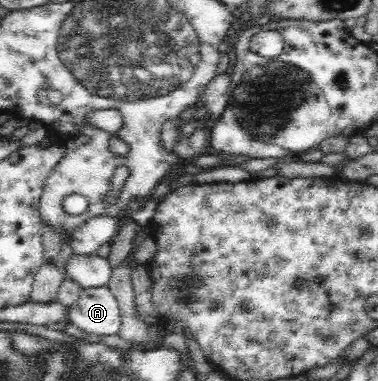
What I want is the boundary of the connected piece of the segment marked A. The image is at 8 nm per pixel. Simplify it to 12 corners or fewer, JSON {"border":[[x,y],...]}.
{"border":[[108,286],[82,288],[67,308],[87,335],[120,330],[118,301]]}

